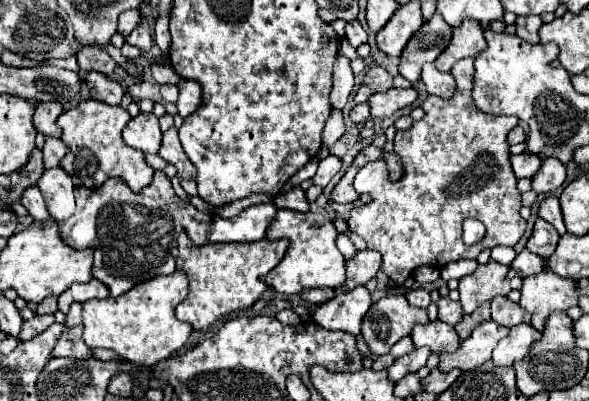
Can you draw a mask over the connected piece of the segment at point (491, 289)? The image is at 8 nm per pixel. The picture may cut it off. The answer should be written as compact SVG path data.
M490 261L488 265L478 265L472 275L462 277L458 291L464 313L470 315L478 305L482 305L484 301L492 301L496 295L508 295L510 283L506 279L506 273L508 267Z

